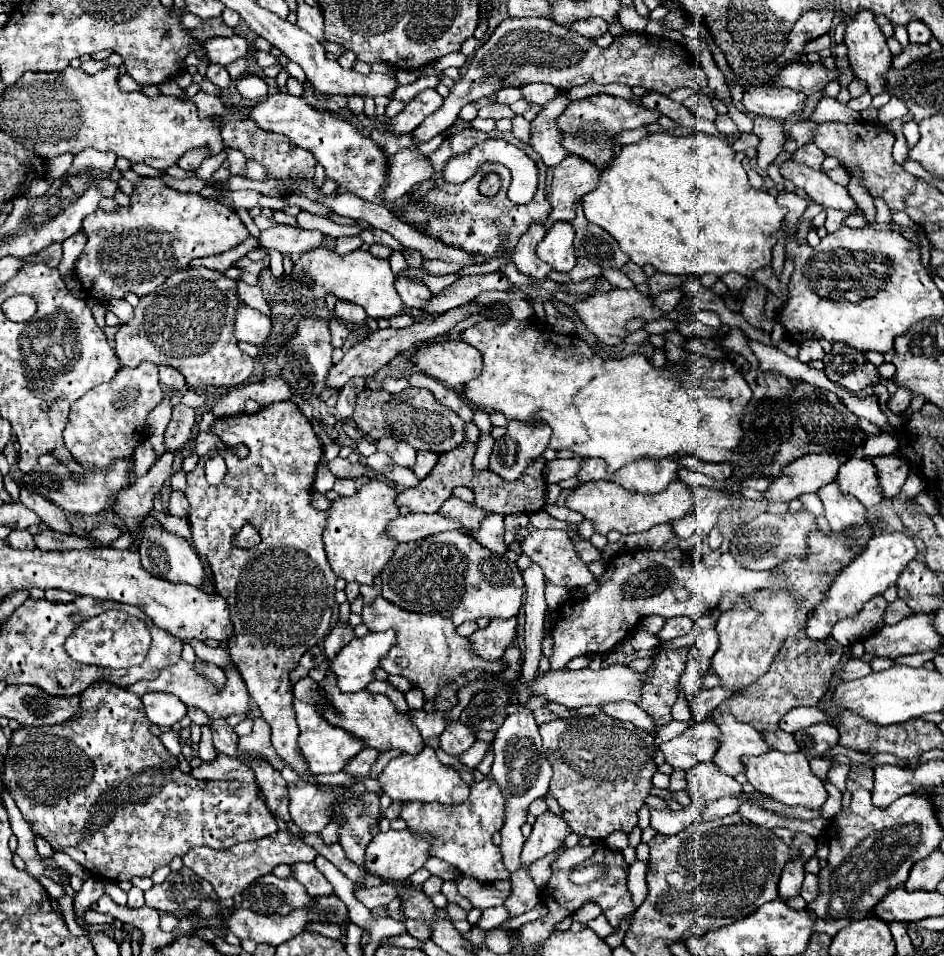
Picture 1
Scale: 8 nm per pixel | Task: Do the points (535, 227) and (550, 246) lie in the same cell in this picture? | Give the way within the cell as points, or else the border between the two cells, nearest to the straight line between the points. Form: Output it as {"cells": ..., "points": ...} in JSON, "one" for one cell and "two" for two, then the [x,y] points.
{"cells":"two","points":[[547,231],[544,239],[537,245],[536,252],[540,260],[552,266],[553,269]]}

